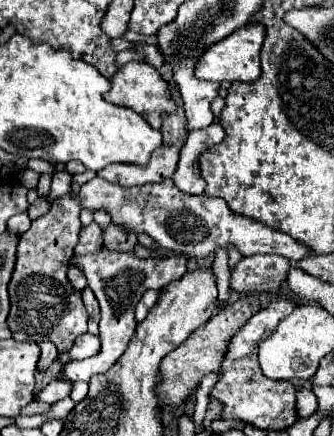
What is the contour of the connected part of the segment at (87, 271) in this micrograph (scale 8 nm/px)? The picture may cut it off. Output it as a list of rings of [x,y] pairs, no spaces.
[[[107,248],[93,252],[93,254],[83,254],[83,256],[75,254],[69,264],[83,270],[83,274],[87,278],[87,286],[93,290],[93,294],[99,302],[99,310],[101,310],[101,320],[99,320],[101,352],[95,358],[69,362],[63,368],[65,380],[89,382],[89,378],[93,374],[107,372],[117,362],[117,358],[123,354],[127,342],[135,334],[137,322],[135,322],[133,310],[135,310],[139,298],[143,296],[143,292],[155,290],[155,288],[161,288],[161,286],[165,286],[173,280],[179,280],[187,272],[185,262],[187,262],[187,258],[183,254],[161,256],[161,258],[137,258],[135,252],[113,252],[113,250],[107,250]]]

